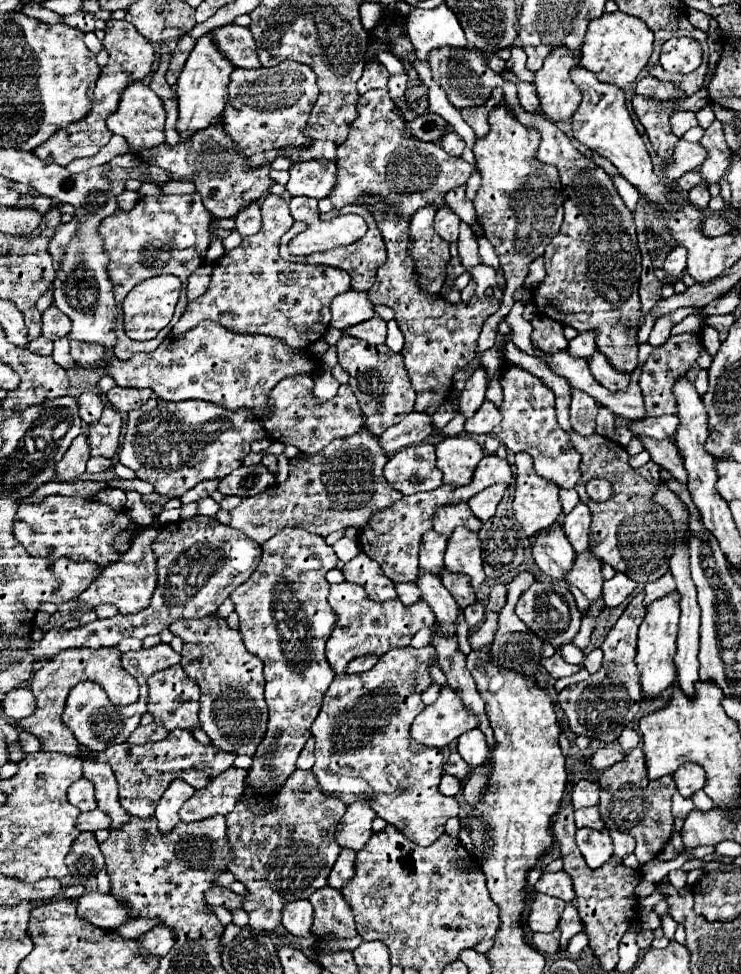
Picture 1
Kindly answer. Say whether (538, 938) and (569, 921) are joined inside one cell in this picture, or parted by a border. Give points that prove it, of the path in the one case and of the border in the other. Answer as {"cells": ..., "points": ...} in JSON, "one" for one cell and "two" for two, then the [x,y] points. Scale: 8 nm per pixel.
{"cells":"two","points":[[557,928],[560,930],[561,933],[561,948],[564,951]]}

